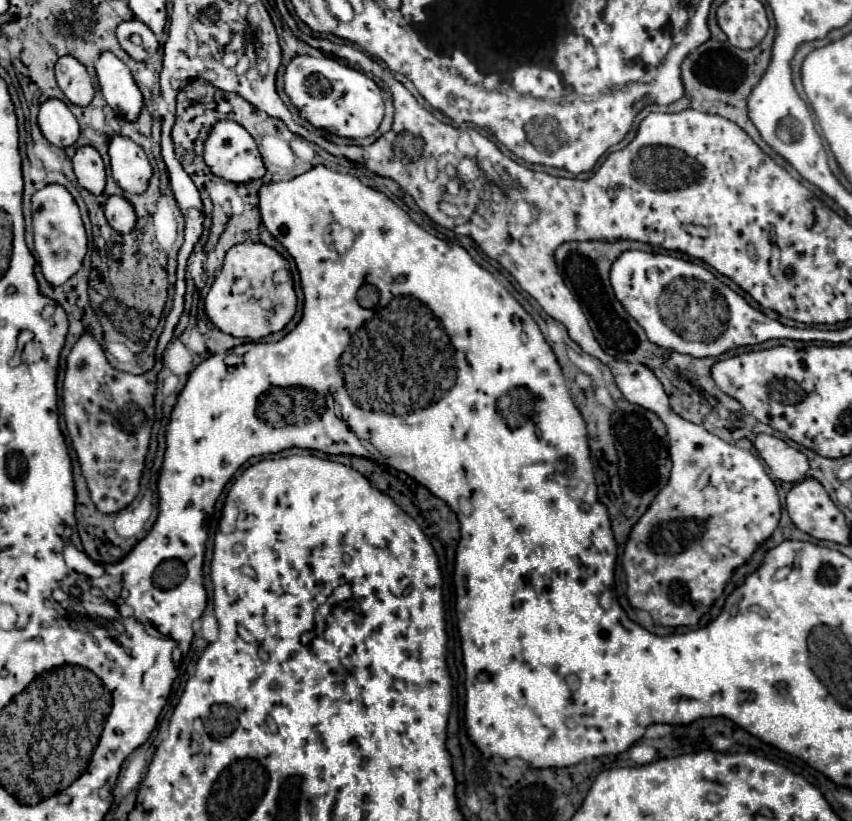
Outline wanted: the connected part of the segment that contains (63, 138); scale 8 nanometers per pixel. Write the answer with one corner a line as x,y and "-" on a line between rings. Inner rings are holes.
46,100
40,106
38,124
46,140
58,148
72,146
80,136
80,126
76,116
60,100

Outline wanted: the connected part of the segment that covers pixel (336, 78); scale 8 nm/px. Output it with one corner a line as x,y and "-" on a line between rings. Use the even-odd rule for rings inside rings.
296,56
286,68
284,90
290,102
312,126
332,130
344,138
366,138
374,134
384,118
382,90
364,72
354,70
334,58

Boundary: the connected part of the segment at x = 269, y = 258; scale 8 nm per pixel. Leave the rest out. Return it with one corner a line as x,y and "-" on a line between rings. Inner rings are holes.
262,242
236,244
226,254
224,266
216,276
204,304
208,318
222,332
232,336
260,340
272,332
282,330
296,314
296,292
294,280
288,272
288,260
-
262,300
272,300
274,306
282,304
282,308
278,312
274,308
266,310
262,306

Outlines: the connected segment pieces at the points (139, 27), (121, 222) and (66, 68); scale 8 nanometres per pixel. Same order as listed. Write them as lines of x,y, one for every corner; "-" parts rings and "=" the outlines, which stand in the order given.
128,20
122,22
116,30
120,46
128,52
128,56
136,62
144,62
148,56
158,52
158,40
154,32
140,20
=
110,196
106,206
106,220
110,222
110,226
122,234
132,232
136,226
136,212
134,208
130,208
130,204
122,198
122,196
=
62,56
56,64
56,80
60,90
66,94
66,98
72,104
88,106
94,98
94,86
88,70
74,58
74,56

